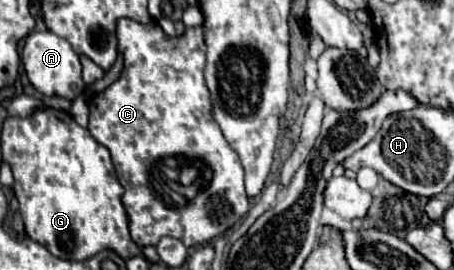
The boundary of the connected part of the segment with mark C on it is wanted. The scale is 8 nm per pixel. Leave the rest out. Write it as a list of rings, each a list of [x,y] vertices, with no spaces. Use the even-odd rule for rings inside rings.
[[[123,18],[117,24],[117,38],[119,50],[125,56],[125,68],[117,82],[93,96],[91,102],[95,106],[89,106],[89,132],[99,144],[109,150],[115,164],[117,178],[125,190],[121,202],[129,218],[131,238],[139,248],[157,246],[157,242],[165,236],[179,238],[185,246],[209,242],[245,216],[245,212],[249,210],[249,198],[243,186],[243,166],[239,162],[239,156],[227,144],[221,128],[211,114],[213,106],[203,76],[207,62],[203,28],[187,28],[183,36],[169,38],[157,22],[139,24],[135,20]],[[167,156],[187,158],[185,166],[193,166],[189,164],[189,160],[197,160],[197,178],[191,180],[191,184],[167,178],[167,174],[163,172],[163,160]]]

